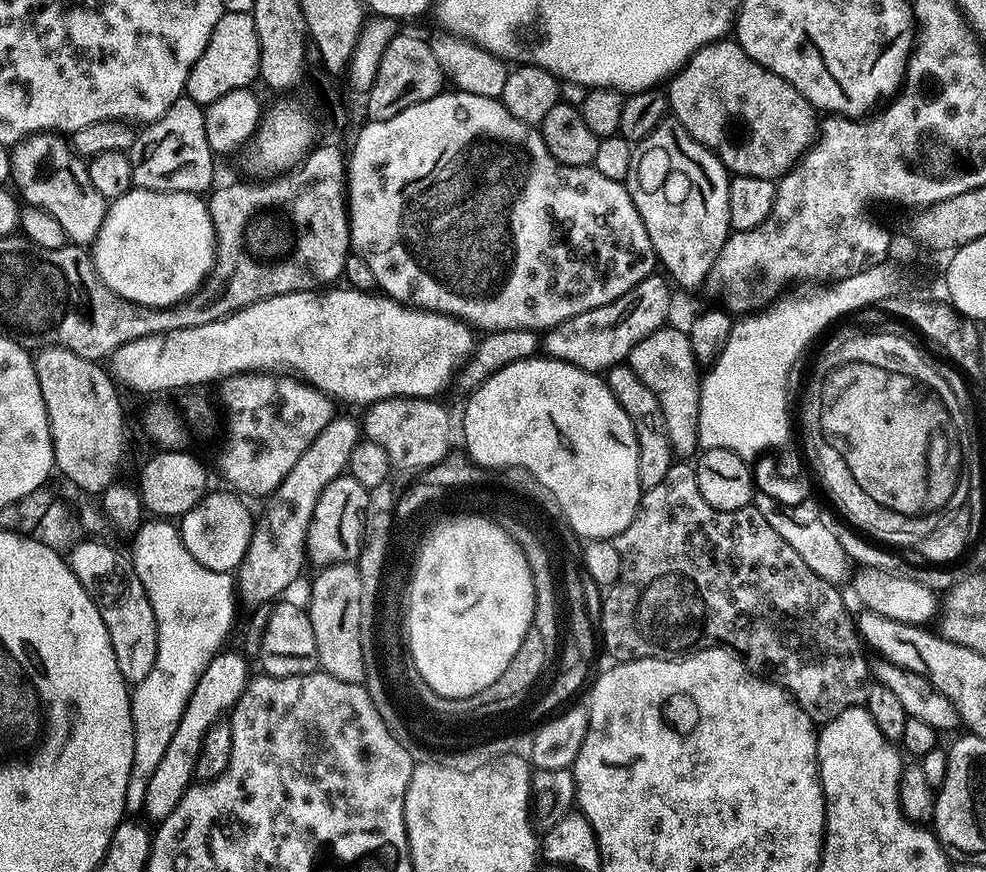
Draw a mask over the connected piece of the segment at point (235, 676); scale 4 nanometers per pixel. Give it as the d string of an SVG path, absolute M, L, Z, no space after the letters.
M239 651L236 652L215 655L204 664L204 673L198 678L186 702L182 718L174 730L174 738L170 738L170 746L166 746L162 762L158 762L158 770L150 772L150 782L143 785L144 812L153 822L166 819L184 797L184 791L192 787L196 759L200 756L200 747L204 744L204 735L207 734L208 727L219 718L220 712L227 713L235 708L236 699L244 692L244 686L250 679L249 661Z

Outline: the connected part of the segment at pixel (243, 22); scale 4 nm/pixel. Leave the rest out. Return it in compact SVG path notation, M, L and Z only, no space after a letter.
M225 11L210 34L210 42L206 42L206 50L202 50L198 62L194 62L184 90L195 104L207 106L222 98L222 94L230 94L230 90L255 85L259 75L260 42L252 13Z

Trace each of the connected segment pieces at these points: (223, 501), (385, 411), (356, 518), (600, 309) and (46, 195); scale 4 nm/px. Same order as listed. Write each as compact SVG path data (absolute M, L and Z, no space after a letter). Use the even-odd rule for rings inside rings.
M209 491L196 507L191 508L185 516L179 517L178 529L185 548L202 564L212 571L231 573L240 567L242 558L252 541L254 516L243 504L235 491Z
M391 396L385 400L376 400L373 404L367 405L368 412L362 419L362 432L365 437L374 442L378 442L378 446L382 446L382 450L386 450L389 461L393 465L396 464L400 468L418 468L425 470L434 464L443 461L449 455L448 450L448 412L437 401L432 398L423 396Z
M347 474L335 476L316 500L308 527L306 556L316 566L347 564L360 555L364 542L364 511L368 509L368 489Z
M650 275L614 302L598 306L594 310L586 310L586 314L578 314L558 326L547 329L542 336L542 346L550 346L547 355L551 357L558 354L558 360L597 374L627 361L634 346L638 346L642 338L665 327L671 291L669 281L661 276Z
M45 130L16 141L10 148L10 180L16 183L19 195L24 195L29 205L45 208L59 220L69 241L88 246L104 221L106 201L94 190L94 182L90 182L85 157L80 157L63 139L67 140L55 131Z

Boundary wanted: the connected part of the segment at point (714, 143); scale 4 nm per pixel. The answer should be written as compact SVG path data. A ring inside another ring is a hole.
M732 38L701 48L671 77L666 95L671 115L686 126L698 143L705 144L723 162L729 173L737 176L753 176L776 182L799 163L818 136L818 112L812 103L793 84L754 62L754 58L747 56Z

